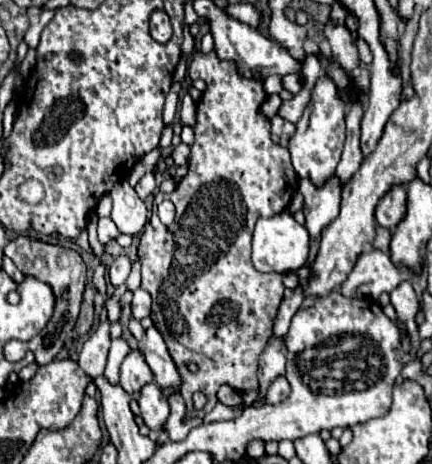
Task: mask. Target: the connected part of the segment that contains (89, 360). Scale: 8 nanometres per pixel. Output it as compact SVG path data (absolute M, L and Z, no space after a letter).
M108 321L106 323L100 323L100 327L84 343L84 347L80 351L80 357L78 357L78 365L92 379L100 377L104 373L104 367L106 367L106 357L108 357L108 349L110 349L108 329L110 329L110 323Z

